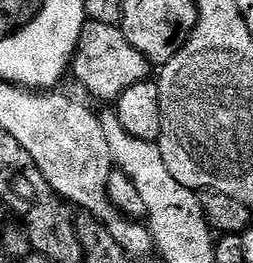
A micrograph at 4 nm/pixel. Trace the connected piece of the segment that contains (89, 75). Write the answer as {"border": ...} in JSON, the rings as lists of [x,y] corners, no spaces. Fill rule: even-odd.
{"border":[[[92,22],[86,23],[73,55],[71,76],[74,76],[97,100],[116,102],[123,90],[135,86],[135,82],[150,79],[151,65],[149,59],[122,34],[118,26],[103,26]]]}

